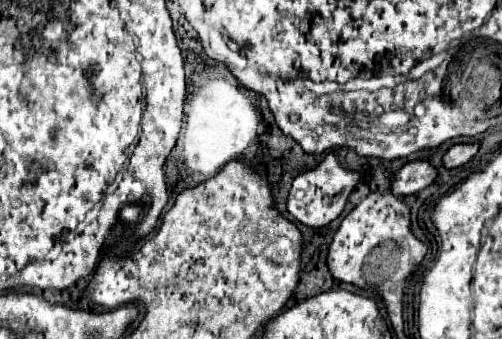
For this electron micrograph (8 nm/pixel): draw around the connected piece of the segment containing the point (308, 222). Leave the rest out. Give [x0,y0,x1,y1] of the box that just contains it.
[287,154,359,228]

